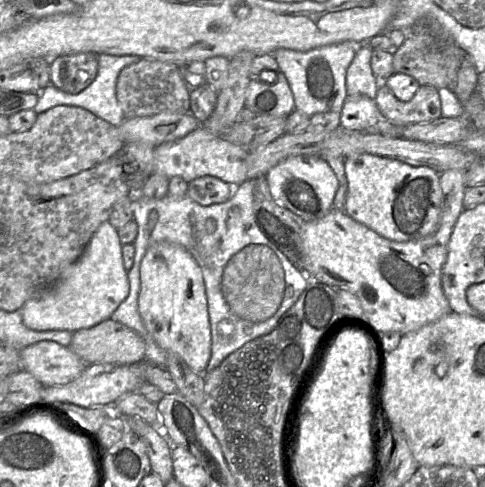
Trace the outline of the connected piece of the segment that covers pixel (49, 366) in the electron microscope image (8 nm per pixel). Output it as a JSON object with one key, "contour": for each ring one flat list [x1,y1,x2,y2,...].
{"contour":[[48,340,23,348,20,358,22,370,32,374,43,386,68,384,88,365,70,347]]}

